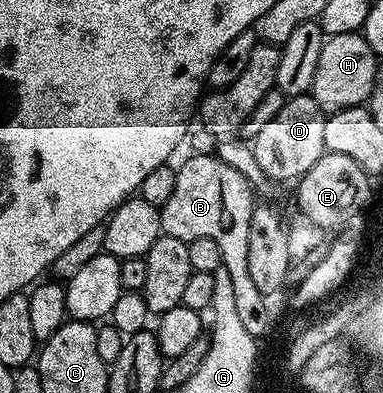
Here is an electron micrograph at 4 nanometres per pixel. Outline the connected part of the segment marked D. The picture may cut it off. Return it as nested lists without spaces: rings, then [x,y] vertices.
[[[313,95],[291,96],[284,106],[280,106],[280,114],[272,118],[252,138],[252,147],[256,166],[260,166],[263,177],[270,180],[290,180],[296,182],[328,151],[328,142],[324,138],[324,122],[327,113],[313,98]]]

